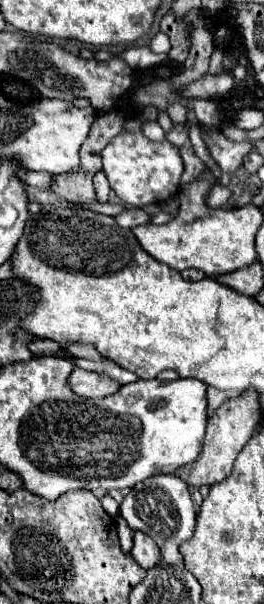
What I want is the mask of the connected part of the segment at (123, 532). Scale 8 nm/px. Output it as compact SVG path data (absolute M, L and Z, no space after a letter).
M117 517L117 532L121 549L123 552L129 553L133 545L134 531L129 528L127 522L122 517Z

